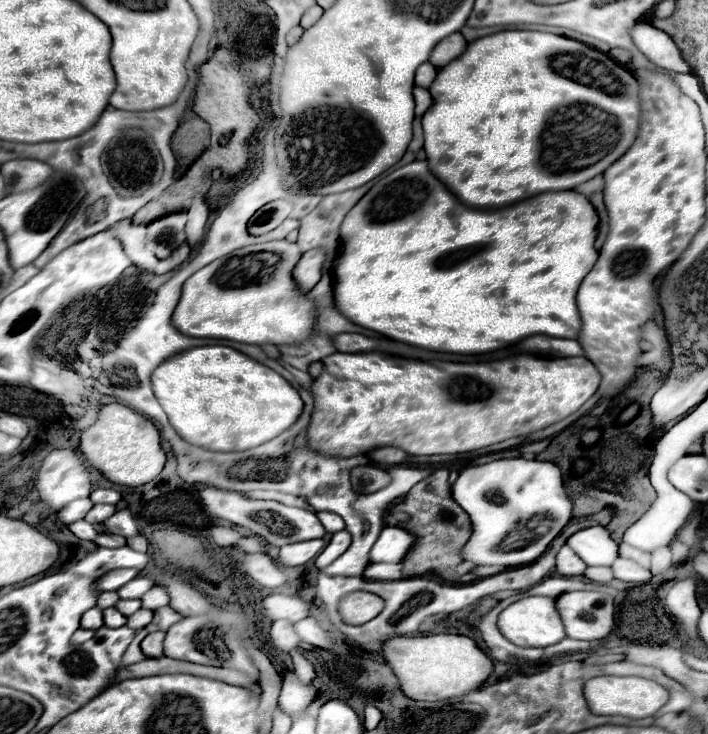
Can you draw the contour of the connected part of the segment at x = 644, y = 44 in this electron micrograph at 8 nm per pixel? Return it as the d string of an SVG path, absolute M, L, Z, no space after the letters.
M636 22L630 28L630 36L632 36L634 44L638 46L638 50L650 62L654 62L656 66L684 74L692 72L690 66L680 56L680 50L674 44L674 40L668 34L664 34L658 28L654 28L652 24Z

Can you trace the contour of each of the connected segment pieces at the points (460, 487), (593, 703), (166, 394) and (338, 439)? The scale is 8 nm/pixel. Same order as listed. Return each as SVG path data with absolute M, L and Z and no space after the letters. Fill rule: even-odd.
M510 458L510 460L494 460L482 466L470 466L464 468L458 476L458 480L452 486L452 496L454 500L470 514L474 532L464 546L462 554L464 560L472 560L474 564L498 564L504 568L516 568L516 566L526 566L534 560L538 560L548 544L562 532L562 528L570 522L572 518L572 508L574 502L568 496L562 480L562 472L556 464L552 462L540 462L540 460L524 460L524 458ZM508 494L536 494L536 506L530 506L530 500L526 502L528 508L514 508L514 504L508 502ZM492 496L502 496L502 502L492 502ZM536 514L546 514L552 520L550 530L540 536L538 540L530 542L526 548L520 550L502 550L504 538L518 528L520 520L528 522Z
M598 676L592 678L584 684L584 696L586 702L590 704L590 710L594 714L604 714L604 716L626 716L626 718L648 718L654 716L666 702L668 702L668 690L662 688L654 680L638 678L638 676Z
M222 344L198 346L164 360L152 372L152 390L158 404L168 414L172 428L190 444L214 452L242 452L256 448L286 432L302 414L300 394L274 370L254 358Z
M334 352L322 362L326 372L322 372L312 384L316 404L308 426L308 440L314 450L332 456L366 454L368 450L380 446L396 446L412 456L474 452L510 438L534 434L564 420L574 414L598 390L600 384L598 370L584 356L546 360L516 354L494 362L472 362L450 368L450 362L422 362L382 352Z

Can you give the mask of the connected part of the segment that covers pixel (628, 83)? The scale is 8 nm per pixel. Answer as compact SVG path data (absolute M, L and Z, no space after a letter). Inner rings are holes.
M502 30L502 32L490 34L490 36L478 38L468 44L466 52L458 60L450 62L446 68L438 70L438 76L432 84L430 94L434 96L434 104L426 110L426 114L422 118L424 150L428 156L428 166L434 172L434 176L438 176L438 180L442 180L450 188L450 192L456 194L456 198L462 204L472 206L472 208L502 208L502 206L516 204L520 200L532 198L542 192L574 190L576 186L602 174L610 164L614 164L622 154L626 154L626 150L634 144L638 126L640 126L638 88L640 88L638 80L626 66L612 62L612 58L600 50L594 50L582 42L576 42L576 40L570 40L564 36L534 32L534 30ZM552 48L556 50L554 58L550 58L552 54L548 54Z

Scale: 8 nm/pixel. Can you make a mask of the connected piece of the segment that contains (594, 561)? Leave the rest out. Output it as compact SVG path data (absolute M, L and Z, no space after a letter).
M592 526L576 532L566 542L588 566L612 566L618 558L618 544L604 526Z

